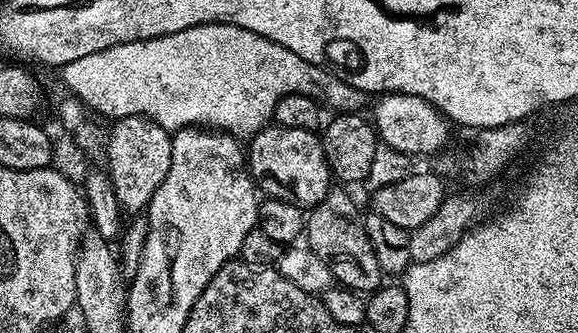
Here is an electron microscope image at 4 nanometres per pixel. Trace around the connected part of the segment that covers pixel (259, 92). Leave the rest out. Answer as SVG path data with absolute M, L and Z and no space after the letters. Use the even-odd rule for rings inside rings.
M198 25L148 41L105 47L105 51L93 51L93 55L73 59L73 63L62 66L61 73L70 96L83 102L92 114L100 113L109 119L146 116L168 131L206 127L240 139L255 137L272 124L277 103L285 95L309 95L328 110L339 113L360 112L362 105L369 101L368 94L345 83L332 70L309 63L301 55L293 55L293 51L236 25Z

